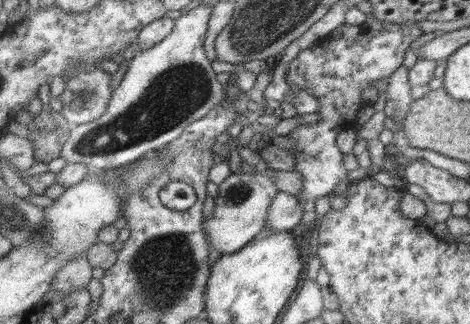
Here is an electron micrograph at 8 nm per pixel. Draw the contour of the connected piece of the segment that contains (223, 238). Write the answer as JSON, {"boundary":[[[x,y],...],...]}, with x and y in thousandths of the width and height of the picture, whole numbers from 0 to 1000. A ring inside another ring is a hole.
{"boundary":[[[523,522],[515,531],[489,534],[470,568],[455,617],[451,657],[432,676],[438,741],[445,765],[464,772],[468,787],[506,778],[532,738],[562,704],[562,676],[570,657],[577,614],[596,593],[579,565],[579,552],[551,525]]]}

